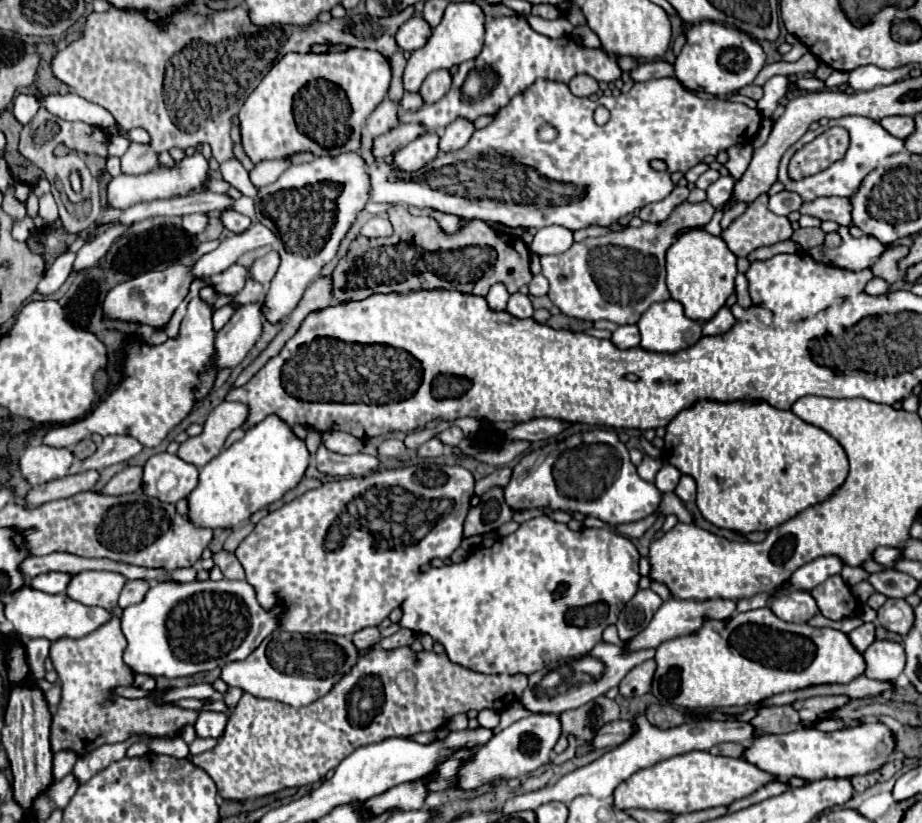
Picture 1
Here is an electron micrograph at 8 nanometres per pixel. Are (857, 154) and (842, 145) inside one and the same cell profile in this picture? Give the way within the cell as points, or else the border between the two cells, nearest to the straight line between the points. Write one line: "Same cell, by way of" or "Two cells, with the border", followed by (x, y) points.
Two cells, with the border (821, 171), (827, 169), (835, 162), (841, 160), (846, 154), (846, 151), (848, 150), (850, 143), (852, 142)

